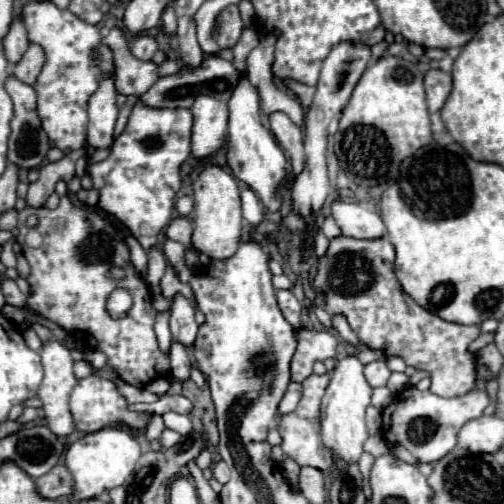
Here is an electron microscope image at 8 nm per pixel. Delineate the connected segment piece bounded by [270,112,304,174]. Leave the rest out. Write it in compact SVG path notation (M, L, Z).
M272 112L270 114L270 130L276 136L278 144L288 152L294 174L300 174L300 170L304 166L302 130L284 112Z

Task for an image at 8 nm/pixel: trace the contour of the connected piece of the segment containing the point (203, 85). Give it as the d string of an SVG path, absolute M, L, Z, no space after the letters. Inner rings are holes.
M210 56L204 60L204 64L196 70L190 68L182 68L178 74L160 78L148 92L144 92L144 96L140 96L142 104L146 104L148 108L190 108L192 100L198 92L206 92L208 96L214 96L218 100L228 102L236 84L246 78L248 72L246 70L236 70L236 66L230 60L224 60L220 56Z

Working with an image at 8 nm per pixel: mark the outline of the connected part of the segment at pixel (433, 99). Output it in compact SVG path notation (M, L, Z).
M428 70L424 76L424 86L426 86L426 96L428 96L428 110L434 114L438 112L446 98L452 92L452 76L444 70Z

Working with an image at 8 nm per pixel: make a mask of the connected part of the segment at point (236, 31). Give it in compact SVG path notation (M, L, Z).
M228 6L216 16L216 30L214 40L220 46L234 46L240 40L240 34L244 30L238 6Z

